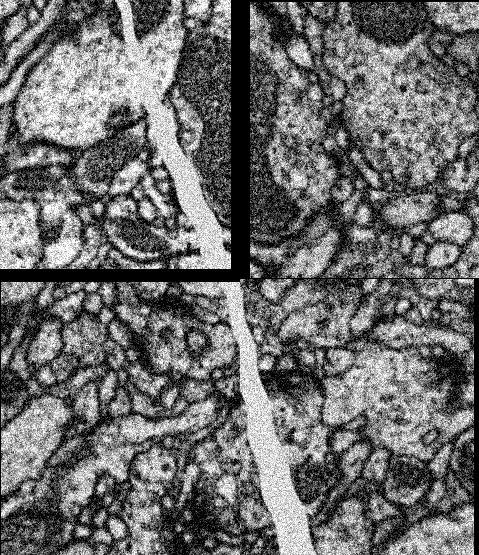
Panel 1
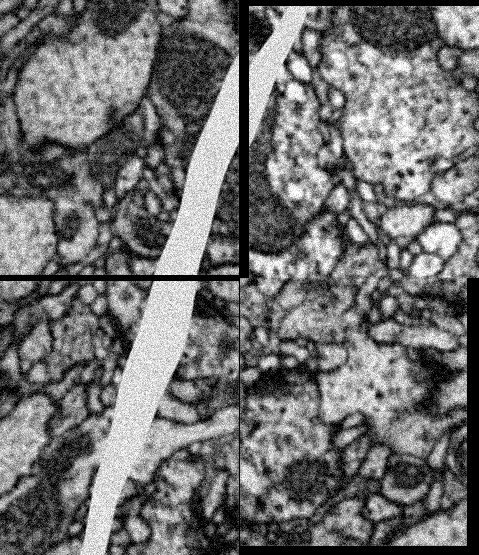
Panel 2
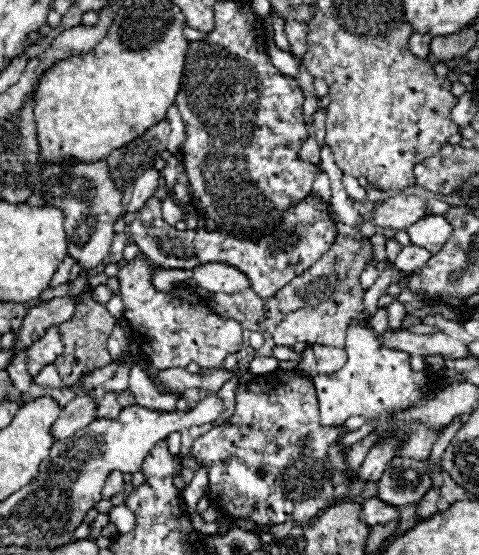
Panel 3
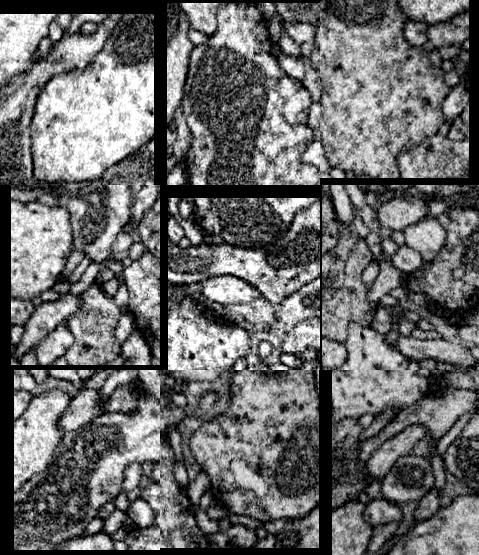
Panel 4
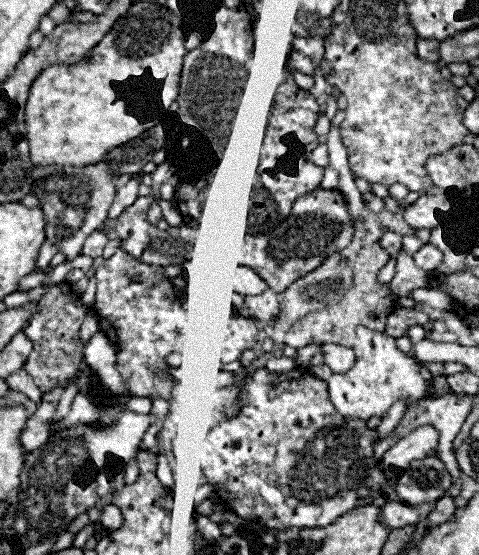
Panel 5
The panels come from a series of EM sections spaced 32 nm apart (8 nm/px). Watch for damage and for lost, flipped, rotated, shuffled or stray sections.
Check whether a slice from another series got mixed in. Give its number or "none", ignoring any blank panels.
none

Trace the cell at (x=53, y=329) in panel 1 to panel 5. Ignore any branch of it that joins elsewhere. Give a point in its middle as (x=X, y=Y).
(x=14, y=355)

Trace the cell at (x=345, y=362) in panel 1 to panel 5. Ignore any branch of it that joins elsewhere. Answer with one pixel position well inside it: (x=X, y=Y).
(x=339, y=360)

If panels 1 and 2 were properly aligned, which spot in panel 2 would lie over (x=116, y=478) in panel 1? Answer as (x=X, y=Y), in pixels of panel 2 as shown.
(x=138, y=480)

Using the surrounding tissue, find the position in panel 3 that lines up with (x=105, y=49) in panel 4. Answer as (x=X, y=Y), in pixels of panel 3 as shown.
(x=107, y=38)

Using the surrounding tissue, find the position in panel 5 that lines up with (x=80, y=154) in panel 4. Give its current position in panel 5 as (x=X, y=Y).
(x=78, y=137)

